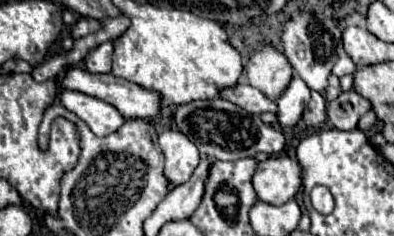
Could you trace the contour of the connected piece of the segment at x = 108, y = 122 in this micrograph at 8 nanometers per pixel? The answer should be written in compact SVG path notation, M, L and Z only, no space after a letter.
M61 91L59 99L63 103L63 107L67 107L69 111L73 111L77 117L81 117L95 135L105 137L109 133L115 133L123 123L125 117L109 103L85 95L81 91Z

